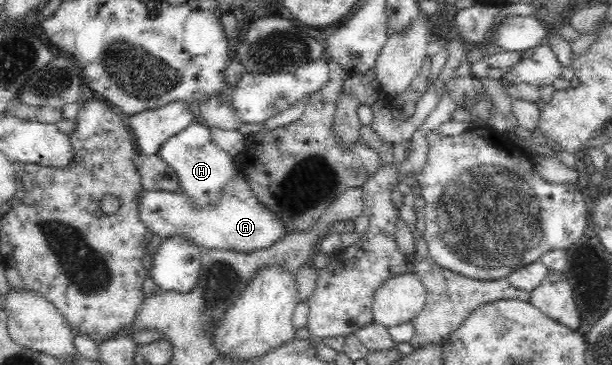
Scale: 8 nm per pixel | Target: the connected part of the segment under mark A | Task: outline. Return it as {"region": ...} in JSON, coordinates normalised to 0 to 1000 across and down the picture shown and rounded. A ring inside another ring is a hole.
{"region":[[[391,471],[386,488],[364,515],[363,537],[351,562],[337,562],[327,575],[322,564],[312,564],[306,532],[237,521],[229,529],[227,595],[248,641],[260,644],[260,649],[297,644],[297,649],[312,658],[315,668],[325,674],[328,682],[417,690],[420,682],[431,682],[448,671],[449,660],[454,660],[454,655],[459,655],[459,649],[469,641],[469,630],[462,625],[462,616],[453,603],[449,586],[443,584],[443,575],[436,575],[436,564],[425,559],[423,548],[417,542],[417,532],[410,526],[408,504],[397,493],[397,482]]]}

